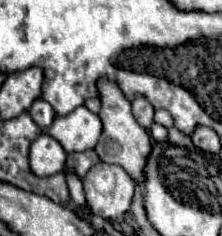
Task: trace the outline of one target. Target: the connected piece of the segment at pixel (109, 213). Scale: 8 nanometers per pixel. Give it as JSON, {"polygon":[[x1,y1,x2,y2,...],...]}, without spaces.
{"polygon":[[98,162,84,178,84,194,94,214,106,220,120,220,130,210,134,180,122,166]]}

